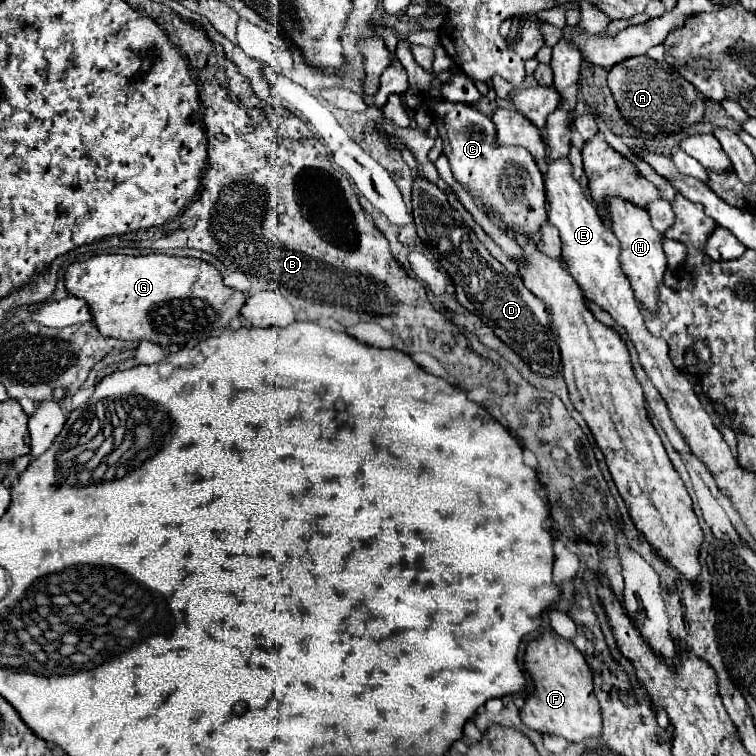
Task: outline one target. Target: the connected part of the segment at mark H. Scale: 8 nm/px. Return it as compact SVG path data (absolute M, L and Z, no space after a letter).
M614 196L614 200L606 200L606 208L610 212L610 230L620 242L620 264L632 284L634 296L644 308L654 312L658 302L658 284L662 284L664 270L668 266L666 254L662 250L664 236L652 228L648 212L644 208L630 204L628 200Z

